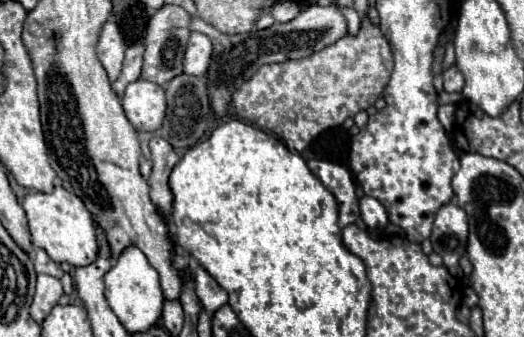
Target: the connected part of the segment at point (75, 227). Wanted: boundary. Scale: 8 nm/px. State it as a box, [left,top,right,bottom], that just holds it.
[22,186,98,268]

